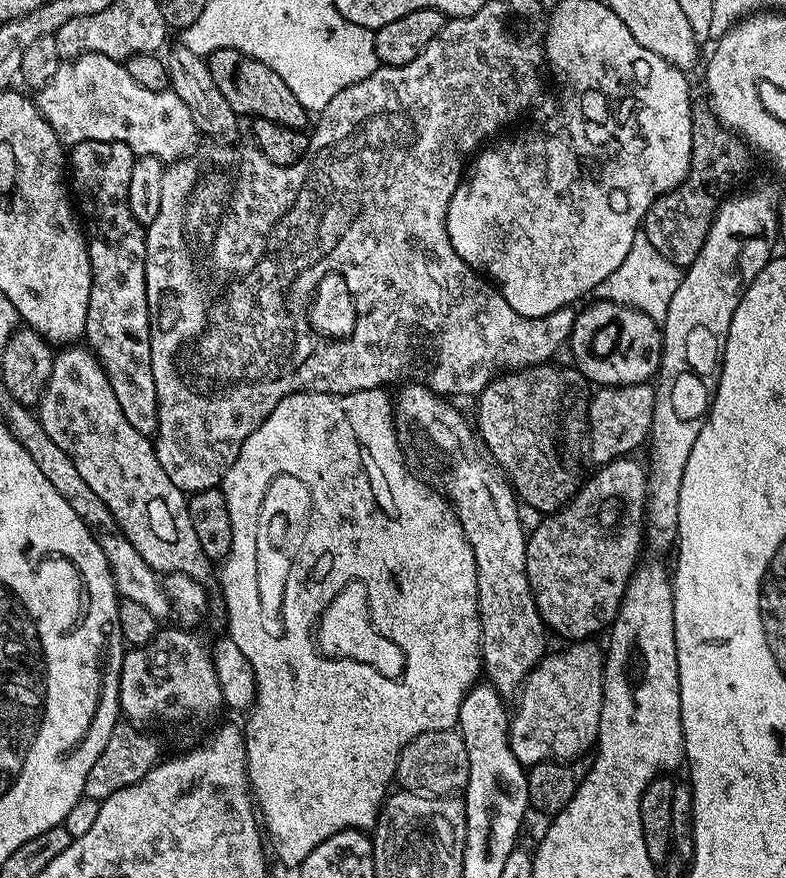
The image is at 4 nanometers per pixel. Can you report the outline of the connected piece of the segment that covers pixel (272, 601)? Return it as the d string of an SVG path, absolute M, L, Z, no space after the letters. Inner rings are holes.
M367 388L339 396L317 390L295 392L282 398L262 426L258 426L258 430L251 432L242 442L238 458L234 458L222 481L232 527L230 554L222 561L221 568L224 569L220 572L220 588L228 606L227 635L234 646L246 654L256 675L254 711L247 717L248 725L245 723L242 728L248 759L248 782L250 788L264 788L264 801L258 805L258 812L263 827L280 828L280 836L330 838L328 828L336 828L340 832L347 828L375 829L382 801L390 792L388 779L390 782L396 780L400 751L411 740L418 738L418 734L455 729L463 699L482 676L478 574L474 550L464 536L455 507L435 487L425 483L405 460L386 393L384 388ZM304 772L328 772L328 788L320 788L320 796L280 796L280 788L272 788L272 780L304 780Z

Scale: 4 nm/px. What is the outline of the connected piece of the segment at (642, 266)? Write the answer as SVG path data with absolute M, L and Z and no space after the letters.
M641 230L636 233L630 254L626 254L622 266L618 266L618 270L614 270L610 278L598 282L594 296L597 301L609 300L638 310L649 316L655 324L663 325L666 310L670 310L670 298L674 298L674 290L678 290L683 277L681 265L662 258L662 254L658 254L654 246L650 246L650 238L646 238Z

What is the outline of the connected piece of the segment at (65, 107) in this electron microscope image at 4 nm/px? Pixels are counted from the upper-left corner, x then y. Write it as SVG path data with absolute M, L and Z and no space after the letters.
M86 52L73 62L62 62L58 66L58 74L46 82L35 93L34 99L40 113L46 118L49 126L56 131L56 136L66 146L75 146L83 141L122 141L128 144L133 153L139 155L142 150L152 150L152 132L162 128L166 122L168 110L182 110L184 102L171 89L152 91L134 82L130 77L127 65L120 63L115 57L103 52Z

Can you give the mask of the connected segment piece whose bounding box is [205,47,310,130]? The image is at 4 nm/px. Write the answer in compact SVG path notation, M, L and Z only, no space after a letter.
M228 47L212 51L205 61L218 91L237 116L244 118L249 115L250 118L277 121L280 125L301 130L307 127L305 124L310 119L308 110L291 93L290 86L264 62L250 59L240 51L230 50Z

